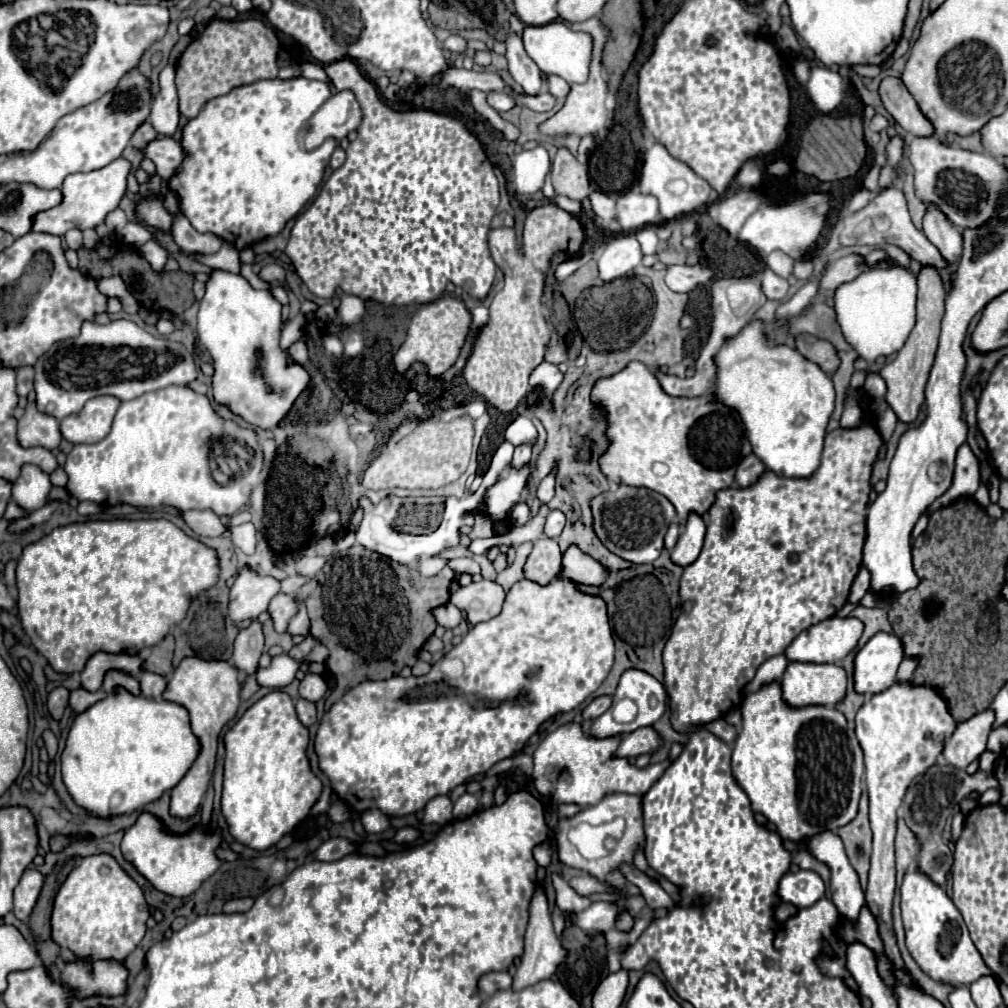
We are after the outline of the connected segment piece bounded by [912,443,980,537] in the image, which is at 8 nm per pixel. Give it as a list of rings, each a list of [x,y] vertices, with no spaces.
[[[964,443],[964,445],[958,449],[958,453],[956,453],[956,469],[954,469],[954,479],[952,479],[950,489],[948,489],[942,497],[938,497],[938,499],[928,507],[928,511],[920,517],[920,523],[916,525],[912,537],[920,535],[920,533],[926,529],[928,515],[930,515],[932,511],[936,511],[936,509],[940,509],[940,507],[944,507],[944,505],[950,505],[952,501],[956,501],[956,499],[960,499],[960,497],[970,497],[970,495],[974,495],[976,489],[978,489],[978,485],[980,485],[978,459],[974,457],[970,445]]]

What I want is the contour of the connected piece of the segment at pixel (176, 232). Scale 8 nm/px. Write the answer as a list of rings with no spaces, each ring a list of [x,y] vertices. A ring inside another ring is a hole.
[[[184,213],[174,215],[172,219],[172,229],[170,229],[170,237],[174,239],[174,243],[188,253],[202,253],[202,255],[210,255],[216,253],[222,245],[222,239],[214,233],[198,233],[194,231],[194,227],[190,225],[190,221],[184,217]]]

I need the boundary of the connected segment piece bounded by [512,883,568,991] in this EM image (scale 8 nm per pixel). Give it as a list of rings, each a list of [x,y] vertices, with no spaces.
[[[536,883],[536,889],[534,889],[534,895],[532,895],[532,901],[530,901],[530,921],[528,921],[528,929],[526,929],[526,939],[524,939],[524,953],[522,953],[522,959],[520,959],[520,965],[516,969],[516,975],[514,975],[514,983],[512,983],[512,989],[522,989],[522,987],[530,987],[542,979],[550,979],[558,965],[566,959],[566,949],[562,947],[562,943],[558,941],[556,933],[554,933],[554,927],[552,927],[552,917],[550,917],[550,907],[548,907],[548,901],[546,901],[546,893],[542,889],[540,883]]]

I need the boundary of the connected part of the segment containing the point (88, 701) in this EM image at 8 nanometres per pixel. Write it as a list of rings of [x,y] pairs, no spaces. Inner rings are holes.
[[[76,689],[76,691],[70,693],[70,707],[76,713],[80,713],[80,711],[86,711],[86,707],[94,705],[98,699],[104,699],[104,697],[106,697],[106,691],[102,691],[102,689],[94,691],[94,693],[90,693],[86,689]]]

